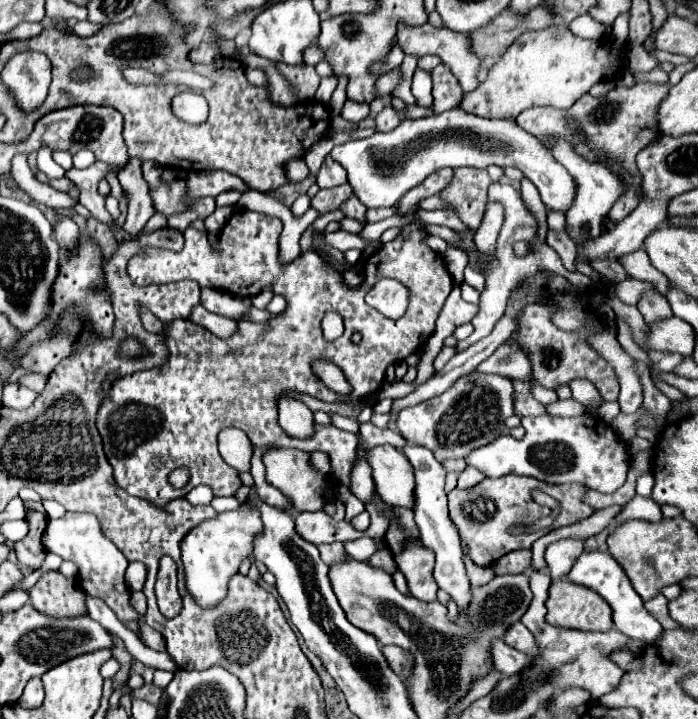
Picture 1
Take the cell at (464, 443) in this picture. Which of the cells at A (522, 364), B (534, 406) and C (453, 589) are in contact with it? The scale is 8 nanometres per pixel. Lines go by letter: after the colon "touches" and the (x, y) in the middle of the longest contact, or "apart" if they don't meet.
A: touches (493, 373)
B: touches (513, 396)
C: touches (427, 449)

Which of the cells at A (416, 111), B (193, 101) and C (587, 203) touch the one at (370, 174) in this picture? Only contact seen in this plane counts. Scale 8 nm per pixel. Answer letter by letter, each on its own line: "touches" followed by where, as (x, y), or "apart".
A: touches (418, 117)
B: apart
C: touches (568, 172)

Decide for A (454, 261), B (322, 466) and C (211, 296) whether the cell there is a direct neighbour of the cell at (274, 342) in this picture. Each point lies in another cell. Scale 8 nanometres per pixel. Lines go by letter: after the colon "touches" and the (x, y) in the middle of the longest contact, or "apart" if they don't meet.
A: touches (446, 269)
B: touches (327, 457)
C: touches (225, 291)

